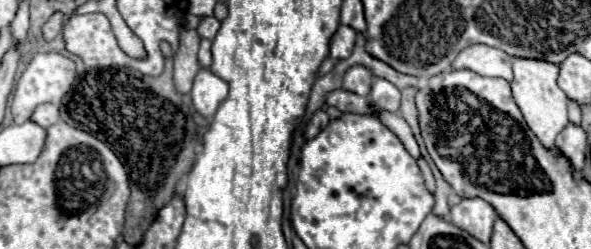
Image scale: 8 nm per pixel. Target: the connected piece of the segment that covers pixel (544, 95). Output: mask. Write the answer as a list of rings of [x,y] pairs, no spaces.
[[[515,58],[513,60],[513,98],[517,106],[521,108],[521,114],[531,128],[531,132],[541,140],[541,144],[547,150],[553,150],[557,134],[569,124],[567,120],[567,96],[563,96],[563,90],[557,86],[559,66],[545,62],[545,60],[527,60],[527,58]]]

